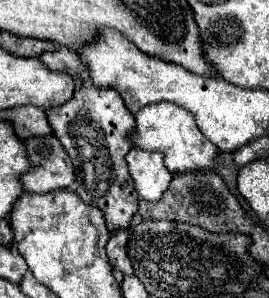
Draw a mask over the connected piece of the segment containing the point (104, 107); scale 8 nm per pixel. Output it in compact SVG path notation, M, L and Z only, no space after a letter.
M62 46L54 52L44 52L40 62L52 71L68 72L76 82L72 100L68 100L64 106L48 110L48 122L74 164L76 194L86 204L96 204L104 212L110 232L128 228L132 216L138 212L138 196L132 188L132 178L128 176L128 166L124 160L132 148L128 142L128 132L136 126L134 116L114 88L96 88L90 84L88 70L78 60L76 52Z

